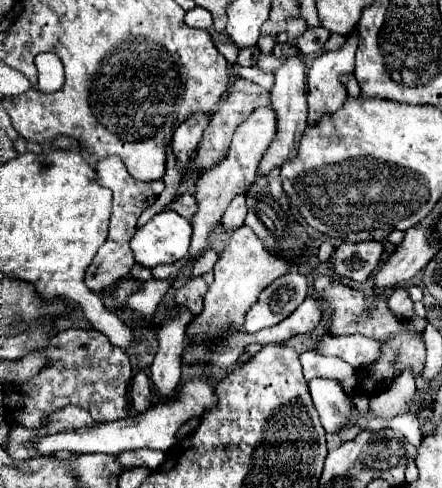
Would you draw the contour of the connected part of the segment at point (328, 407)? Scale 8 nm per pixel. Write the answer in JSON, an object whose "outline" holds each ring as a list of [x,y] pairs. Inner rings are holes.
{"outline":[[[313,378],[309,382],[313,404],[321,416],[321,424],[329,434],[339,434],[353,418],[353,400],[341,386],[331,378]]]}

